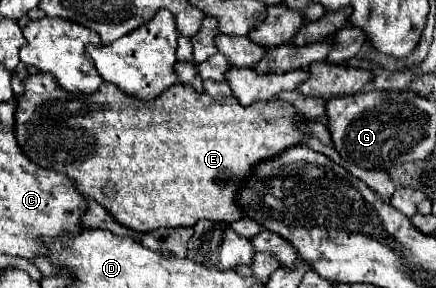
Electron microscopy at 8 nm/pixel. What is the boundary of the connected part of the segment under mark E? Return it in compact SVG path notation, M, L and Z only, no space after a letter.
M36 73L36 75L26 77L24 87L26 87L26 93L22 97L18 97L18 109L16 109L16 139L18 139L18 145L22 147L22 151L34 163L42 165L44 169L62 171L64 175L74 179L76 187L86 197L100 203L118 223L122 223L138 233L150 233L160 227L194 227L200 219L226 221L226 223L234 223L234 221L242 219L244 213L242 213L242 209L238 209L236 197L238 197L242 185L246 185L246 177L250 175L250 169L254 169L254 165L258 165L258 161L266 161L266 157L278 157L278 153L282 153L294 145L302 145L302 141L306 139L306 133L300 129L302 115L294 107L290 107L290 103L280 101L280 99L258 101L258 103L252 103L250 107L244 107L244 105L240 105L240 101L236 97L226 97L226 99L218 101L206 93L196 93L194 87L190 87L190 85L176 83L176 87L170 87L168 91L164 91L160 99L142 101L138 97L130 97L128 93L122 93L122 89L118 89L114 83L108 83L108 81L104 81L96 93L86 95L86 93L64 91L54 81L54 77L50 77L46 73Z

